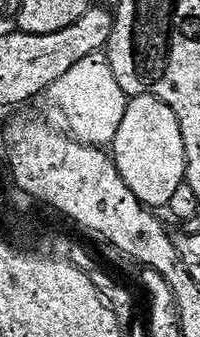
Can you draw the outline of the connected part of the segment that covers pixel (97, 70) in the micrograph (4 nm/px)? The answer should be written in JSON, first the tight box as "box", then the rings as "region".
{"box":[58,54,127,149],"region":[[[97,54],[85,56],[78,64],[71,66],[68,75],[61,80],[58,94],[61,108],[69,112],[69,124],[77,128],[77,135],[73,137],[77,143],[99,149],[112,145],[115,134],[119,134],[119,122],[123,122],[127,95],[120,88],[105,58]]]}

